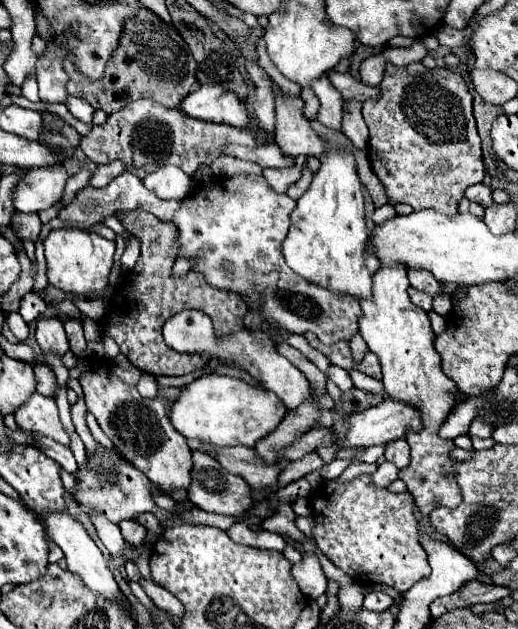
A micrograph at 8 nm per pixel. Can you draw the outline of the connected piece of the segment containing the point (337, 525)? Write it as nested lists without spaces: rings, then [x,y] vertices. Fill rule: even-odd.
[[[359,474],[349,482],[339,480],[327,480],[323,482],[313,494],[311,494],[311,510],[313,510],[313,540],[319,546],[319,550],[347,576],[351,572],[357,574],[361,582],[383,582],[393,586],[399,594],[407,592],[415,582],[427,578],[431,574],[427,552],[419,544],[419,526],[417,516],[413,510],[413,498],[411,494],[391,494],[385,488],[379,488],[371,482],[369,474]]]

